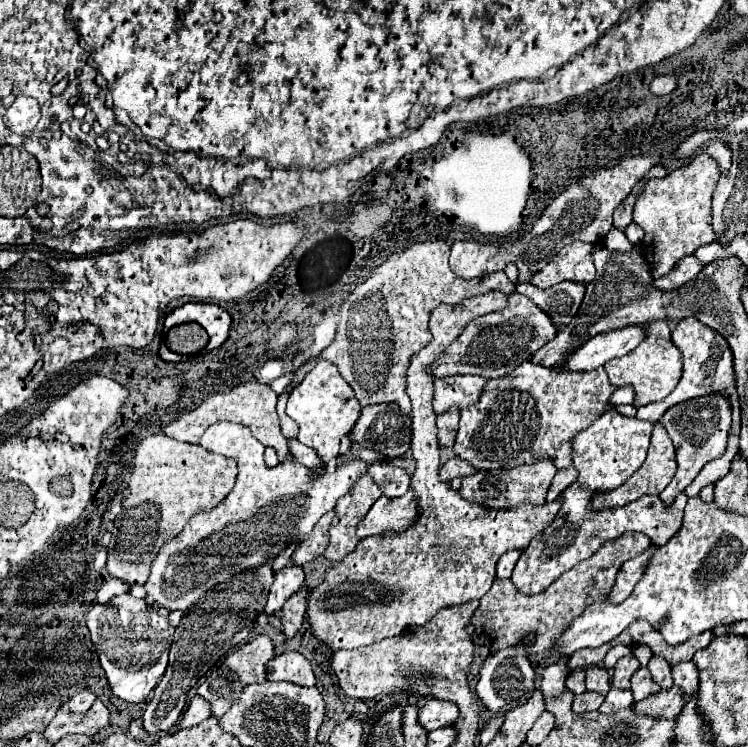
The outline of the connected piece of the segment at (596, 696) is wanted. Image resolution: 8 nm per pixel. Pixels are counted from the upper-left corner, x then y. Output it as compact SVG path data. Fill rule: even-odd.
M582 693L582 695L576 695L574 701L572 701L572 711L574 713L584 713L584 711L596 711L600 705L602 705L604 697L600 697L600 693Z

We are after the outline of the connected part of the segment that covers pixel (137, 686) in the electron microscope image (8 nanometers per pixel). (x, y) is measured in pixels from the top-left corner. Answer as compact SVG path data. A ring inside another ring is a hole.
M124 593L112 597L106 605L94 605L86 615L86 625L114 697L128 703L144 701L158 685L168 665L174 627L170 627L166 615L156 613L146 601Z

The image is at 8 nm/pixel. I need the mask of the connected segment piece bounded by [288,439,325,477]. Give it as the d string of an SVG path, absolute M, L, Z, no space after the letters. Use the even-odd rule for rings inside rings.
M288 439L288 451L290 451L290 455L292 455L298 463L302 463L304 467L310 467L310 469L313 469L311 475L318 477L323 474L325 468L318 468L322 467L322 461L320 461L318 455L314 453L314 449L302 445L298 439Z

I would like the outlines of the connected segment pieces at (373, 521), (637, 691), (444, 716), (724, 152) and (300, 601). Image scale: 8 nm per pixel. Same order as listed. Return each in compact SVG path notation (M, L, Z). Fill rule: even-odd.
M408 491L402 497L388 499L380 497L364 521L358 525L358 537L366 539L372 535L382 535L384 531L402 533L418 521L418 503L414 491Z
M640 667L631 678L631 687L630 687L634 701L642 701L644 697L660 691L660 685L654 683L654 679L650 677L650 671L646 667Z
M426 699L424 705L418 709L418 723L426 731L434 731L440 727L446 727L458 717L458 707L450 701L440 699Z
M714 141L714 143L710 143L708 147L704 147L702 151L708 153L712 159L718 161L720 171L726 171L726 169L730 167L730 163L732 163L732 153L730 153L730 149L728 149L722 141Z
M304 585L296 595L292 595L282 607L280 623L286 637L294 637L305 621L306 595L308 595L308 585Z

